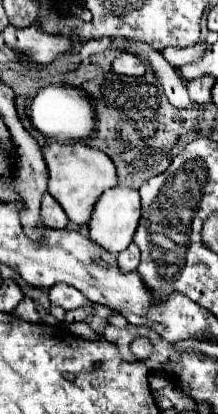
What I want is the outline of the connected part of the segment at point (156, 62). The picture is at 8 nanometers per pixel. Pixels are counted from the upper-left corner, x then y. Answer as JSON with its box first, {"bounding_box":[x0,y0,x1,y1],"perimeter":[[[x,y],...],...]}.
{"bounding_box":[126,41,192,107],"perimeter":[[[126,41],[126,43],[134,49],[134,53],[138,57],[146,59],[150,63],[150,67],[156,71],[156,75],[166,91],[166,97],[168,97],[168,101],[172,101],[172,105],[176,105],[176,107],[190,107],[192,105],[184,79],[180,79],[176,75],[174,67],[162,57],[162,53],[152,51],[146,43],[136,43],[136,41]]]}

